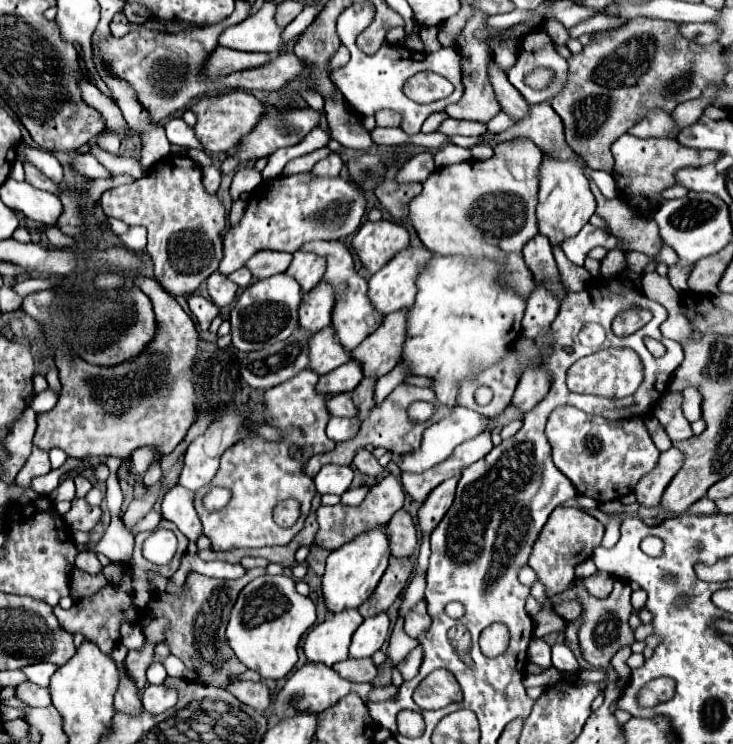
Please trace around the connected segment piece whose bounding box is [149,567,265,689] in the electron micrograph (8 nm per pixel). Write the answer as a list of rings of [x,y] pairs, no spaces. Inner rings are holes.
[[[249,569],[243,577],[235,581],[219,581],[211,577],[203,577],[199,573],[189,573],[187,583],[181,591],[181,595],[157,595],[149,611],[153,617],[167,617],[171,629],[167,631],[165,641],[169,643],[169,649],[175,657],[179,657],[187,669],[195,671],[195,681],[201,685],[213,685],[219,689],[225,689],[229,683],[237,681],[239,675],[247,671],[247,667],[235,657],[233,649],[227,645],[225,637],[225,625],[229,621],[229,611],[233,607],[233,601],[237,599],[239,591],[253,581],[255,577],[265,575],[265,569]]]

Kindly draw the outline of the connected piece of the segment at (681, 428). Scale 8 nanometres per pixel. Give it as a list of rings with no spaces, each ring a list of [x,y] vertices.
[[[669,391],[665,393],[665,405],[657,405],[653,413],[659,419],[659,423],[665,427],[671,441],[685,441],[693,437],[691,425],[683,417],[681,403],[683,403],[683,395],[679,391]]]

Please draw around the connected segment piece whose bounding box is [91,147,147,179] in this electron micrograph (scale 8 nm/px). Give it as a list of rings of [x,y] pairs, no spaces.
[[[93,147],[91,153],[97,157],[97,161],[111,173],[111,177],[117,175],[129,175],[133,179],[141,179],[147,175],[147,167],[141,167],[141,163],[133,157],[121,157],[113,155],[109,151],[103,151],[101,147]]]

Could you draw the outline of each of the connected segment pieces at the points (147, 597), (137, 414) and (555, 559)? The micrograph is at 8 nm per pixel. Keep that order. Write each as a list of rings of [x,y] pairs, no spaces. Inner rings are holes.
[[[161,519],[159,529],[171,529],[171,531],[177,535],[177,539],[179,539],[179,549],[177,549],[173,561],[171,561],[169,565],[165,565],[165,567],[159,567],[159,565],[153,565],[153,563],[149,563],[147,559],[143,559],[143,555],[141,555],[141,545],[143,545],[143,541],[149,537],[149,531],[139,533],[139,535],[135,537],[133,557],[131,557],[131,561],[123,567],[121,579],[119,579],[117,583],[107,583],[95,597],[91,597],[89,601],[75,601],[73,607],[67,609],[67,611],[61,609],[59,605],[53,607],[53,613],[55,613],[59,625],[61,625],[65,631],[69,631],[69,633],[83,633],[85,639],[97,643],[103,653],[111,653],[111,647],[115,647],[117,641],[119,641],[119,637],[121,637],[121,635],[119,635],[121,623],[127,621],[127,623],[135,623],[135,625],[137,625],[137,623],[143,619],[143,615],[145,615],[145,611],[147,611],[147,605],[149,605],[149,601],[151,601],[153,595],[155,595],[155,587],[153,587],[153,581],[151,581],[151,573],[159,573],[161,577],[171,577],[171,575],[179,569],[181,557],[185,555],[187,545],[189,545],[189,539],[187,539],[183,533],[179,533],[179,529],[177,529],[173,523]]]
[[[133,277],[133,283],[153,303],[157,319],[155,339],[139,355],[111,367],[91,365],[59,343],[57,369],[63,389],[57,405],[37,415],[35,447],[43,451],[59,447],[77,459],[111,455],[125,461],[139,447],[153,447],[157,453],[169,455],[199,417],[193,383],[195,355],[199,353],[195,323],[155,279]]]
[[[557,507],[549,515],[549,521],[541,529],[529,555],[529,565],[537,573],[537,579],[547,587],[547,597],[561,593],[569,587],[569,583],[575,579],[575,567],[591,557],[593,549],[601,545],[603,535],[603,523],[599,523],[595,517],[591,517],[579,507]]]

